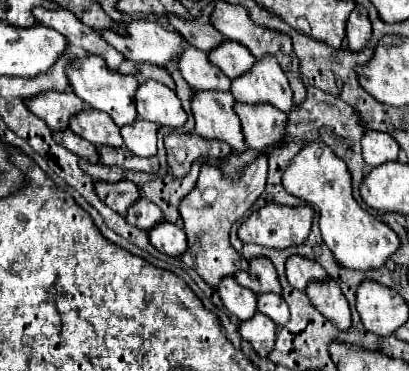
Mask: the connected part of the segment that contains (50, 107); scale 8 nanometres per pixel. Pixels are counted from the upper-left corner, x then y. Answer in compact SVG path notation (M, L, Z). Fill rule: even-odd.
M44 91L32 99L26 101L26 107L40 117L42 121L46 121L46 125L52 131L64 131L68 129L68 117L72 117L72 113L78 113L84 109L84 101L80 101L80 97L76 97L76 93L68 91Z

